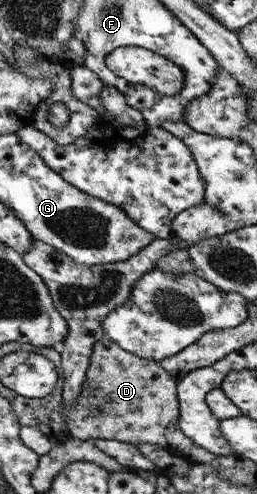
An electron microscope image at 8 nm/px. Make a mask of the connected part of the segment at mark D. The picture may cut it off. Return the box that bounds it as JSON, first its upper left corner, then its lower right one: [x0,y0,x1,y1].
[62,337,217,464]

